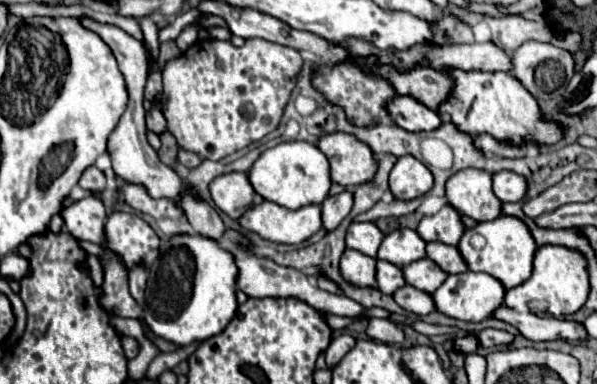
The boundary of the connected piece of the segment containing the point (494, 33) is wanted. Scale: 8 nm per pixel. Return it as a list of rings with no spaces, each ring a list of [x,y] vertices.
[[[507,16],[507,18],[485,18],[491,40],[495,46],[501,46],[501,50],[509,50],[513,54],[523,42],[535,40],[535,42],[551,42],[553,32],[545,22],[529,22],[521,16]]]

